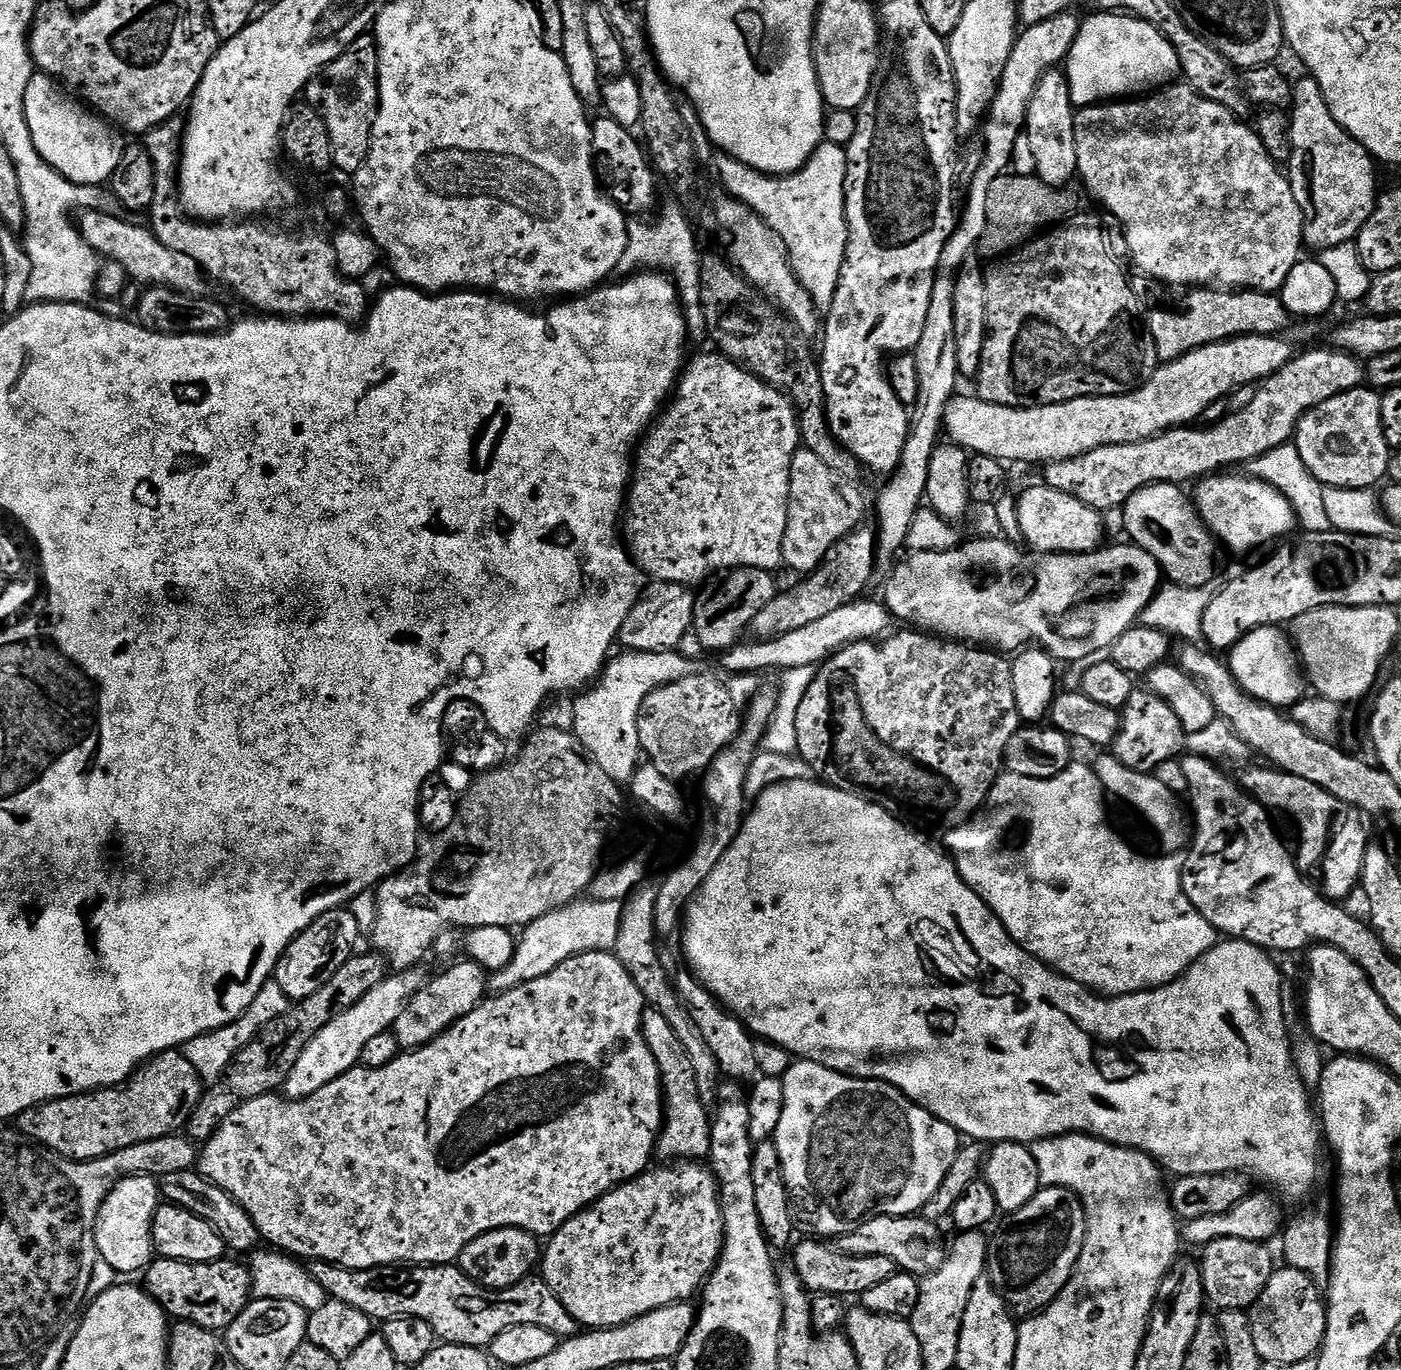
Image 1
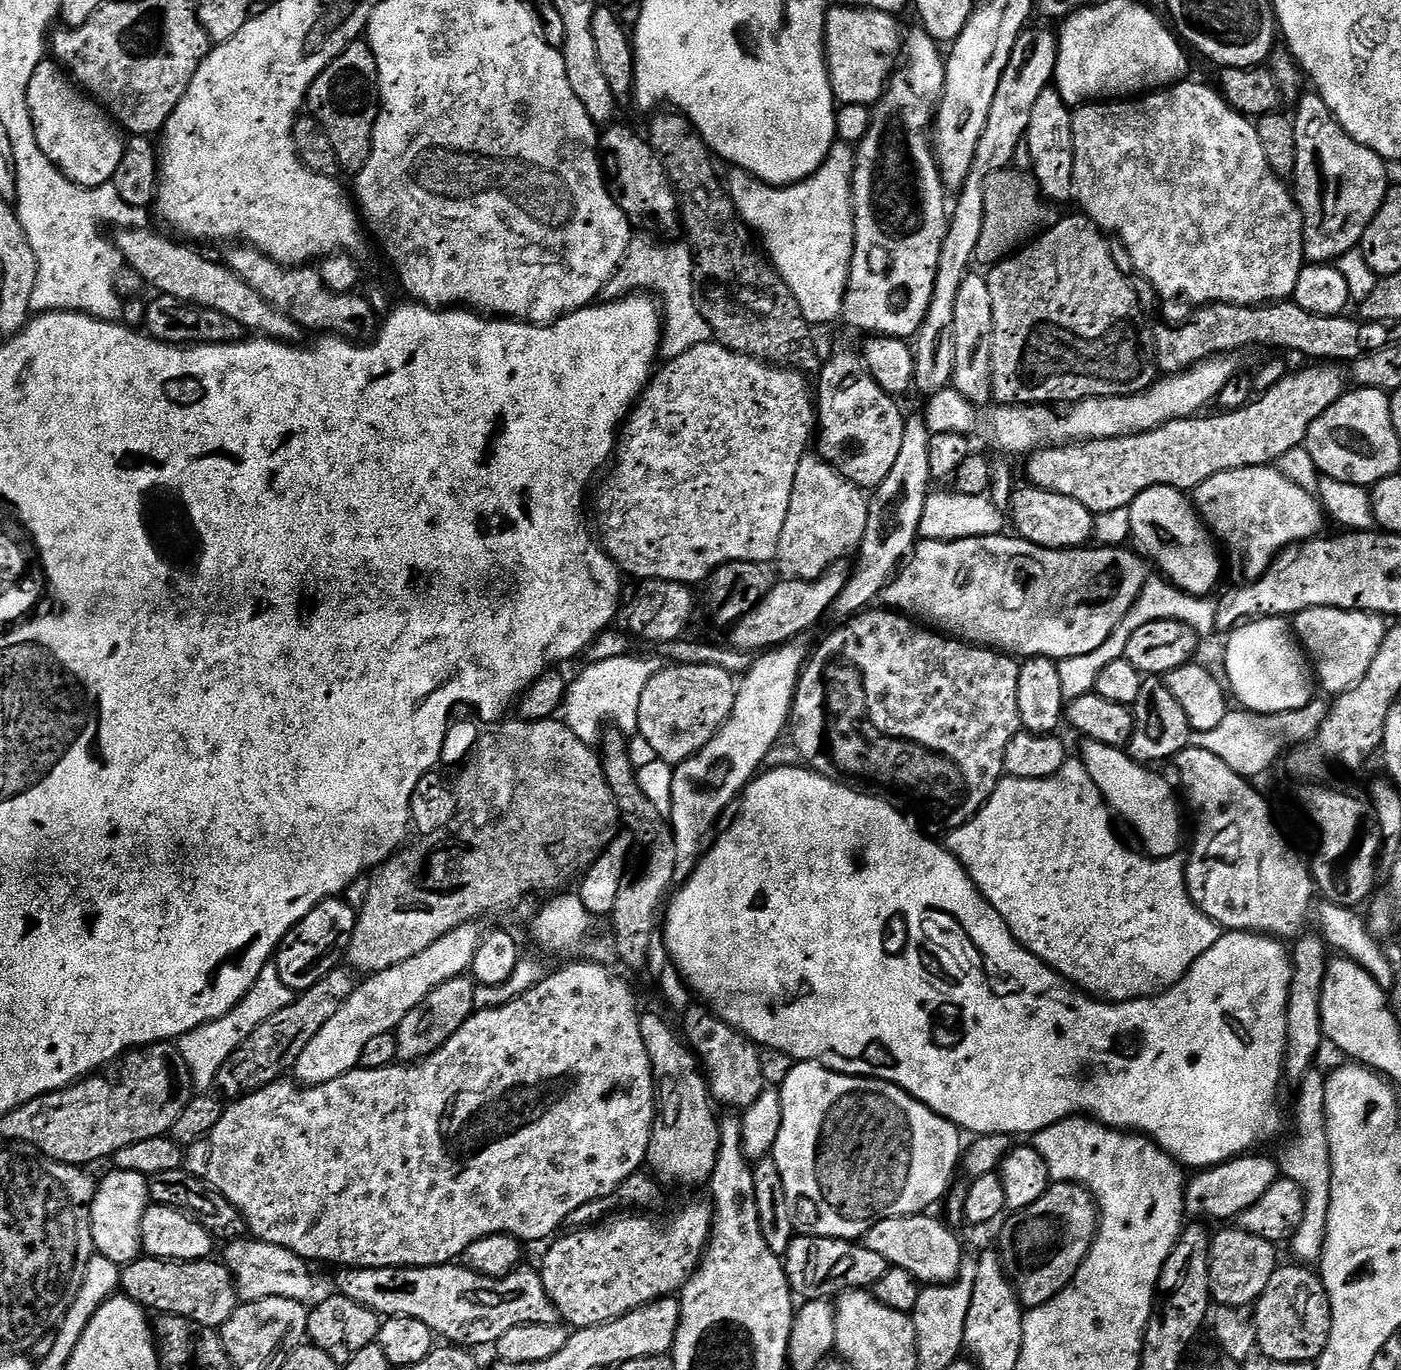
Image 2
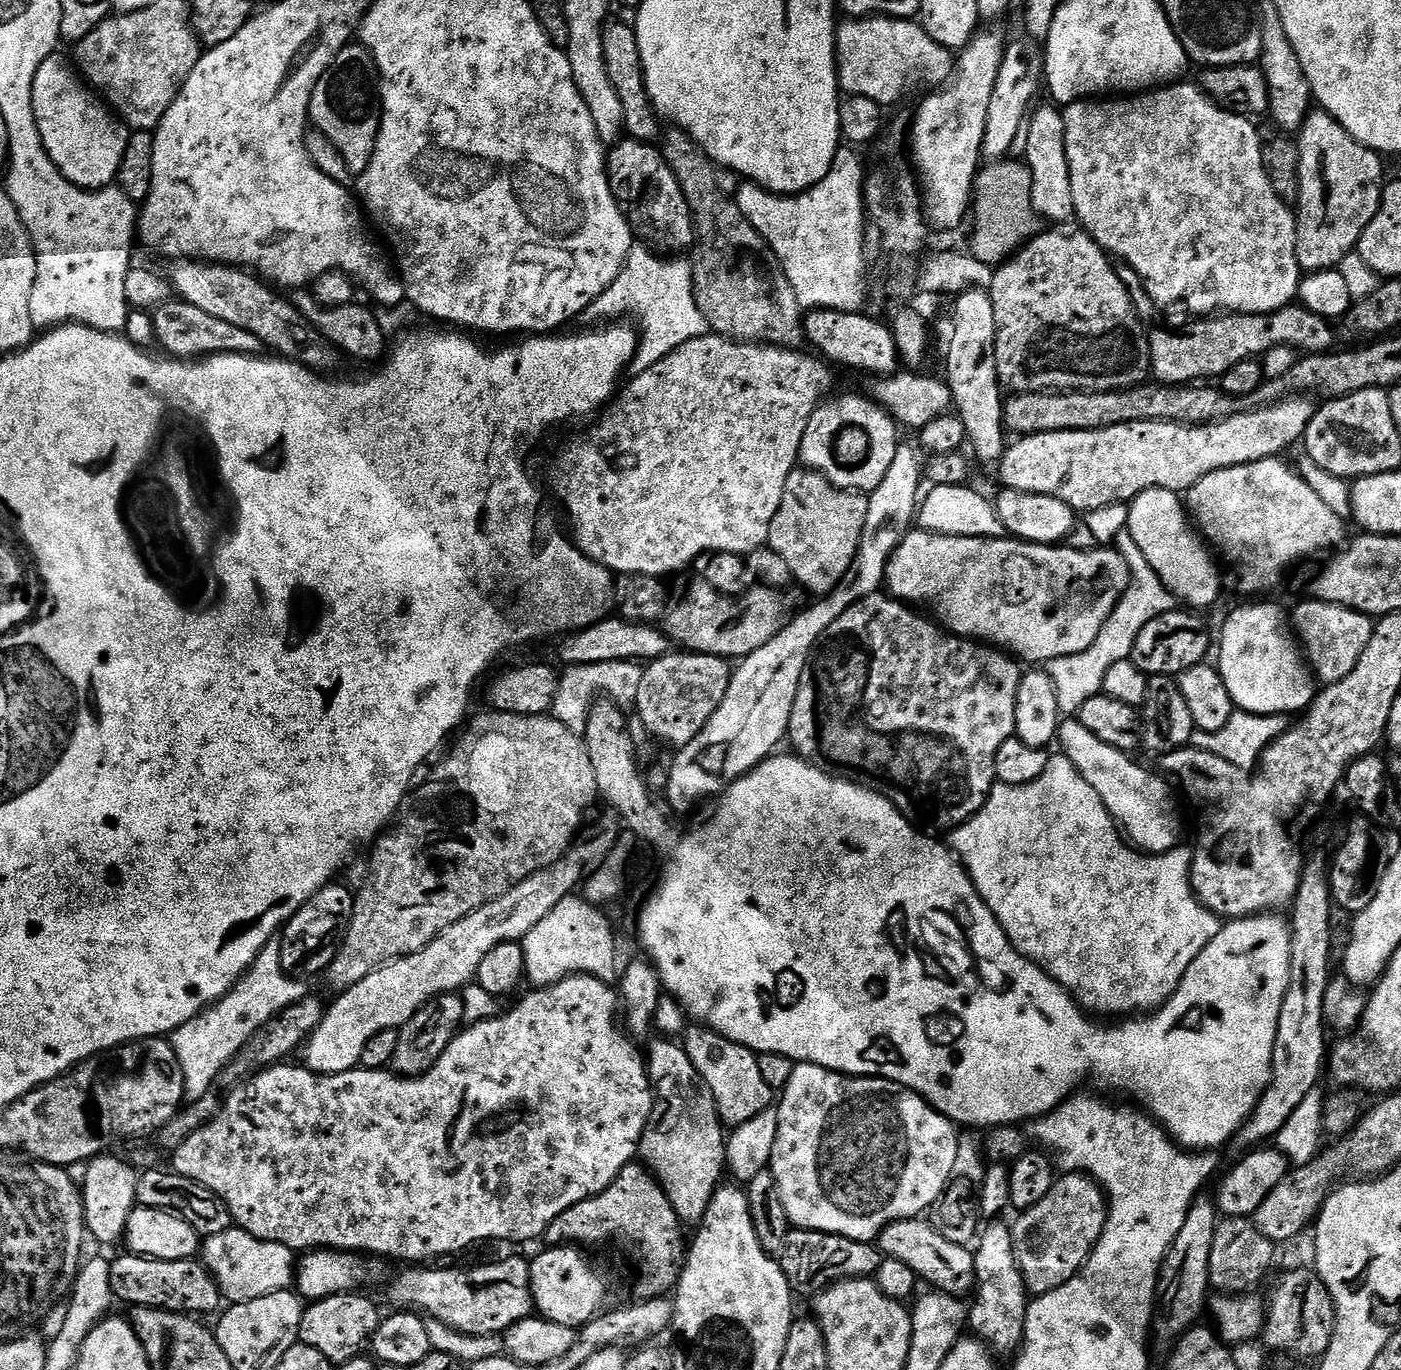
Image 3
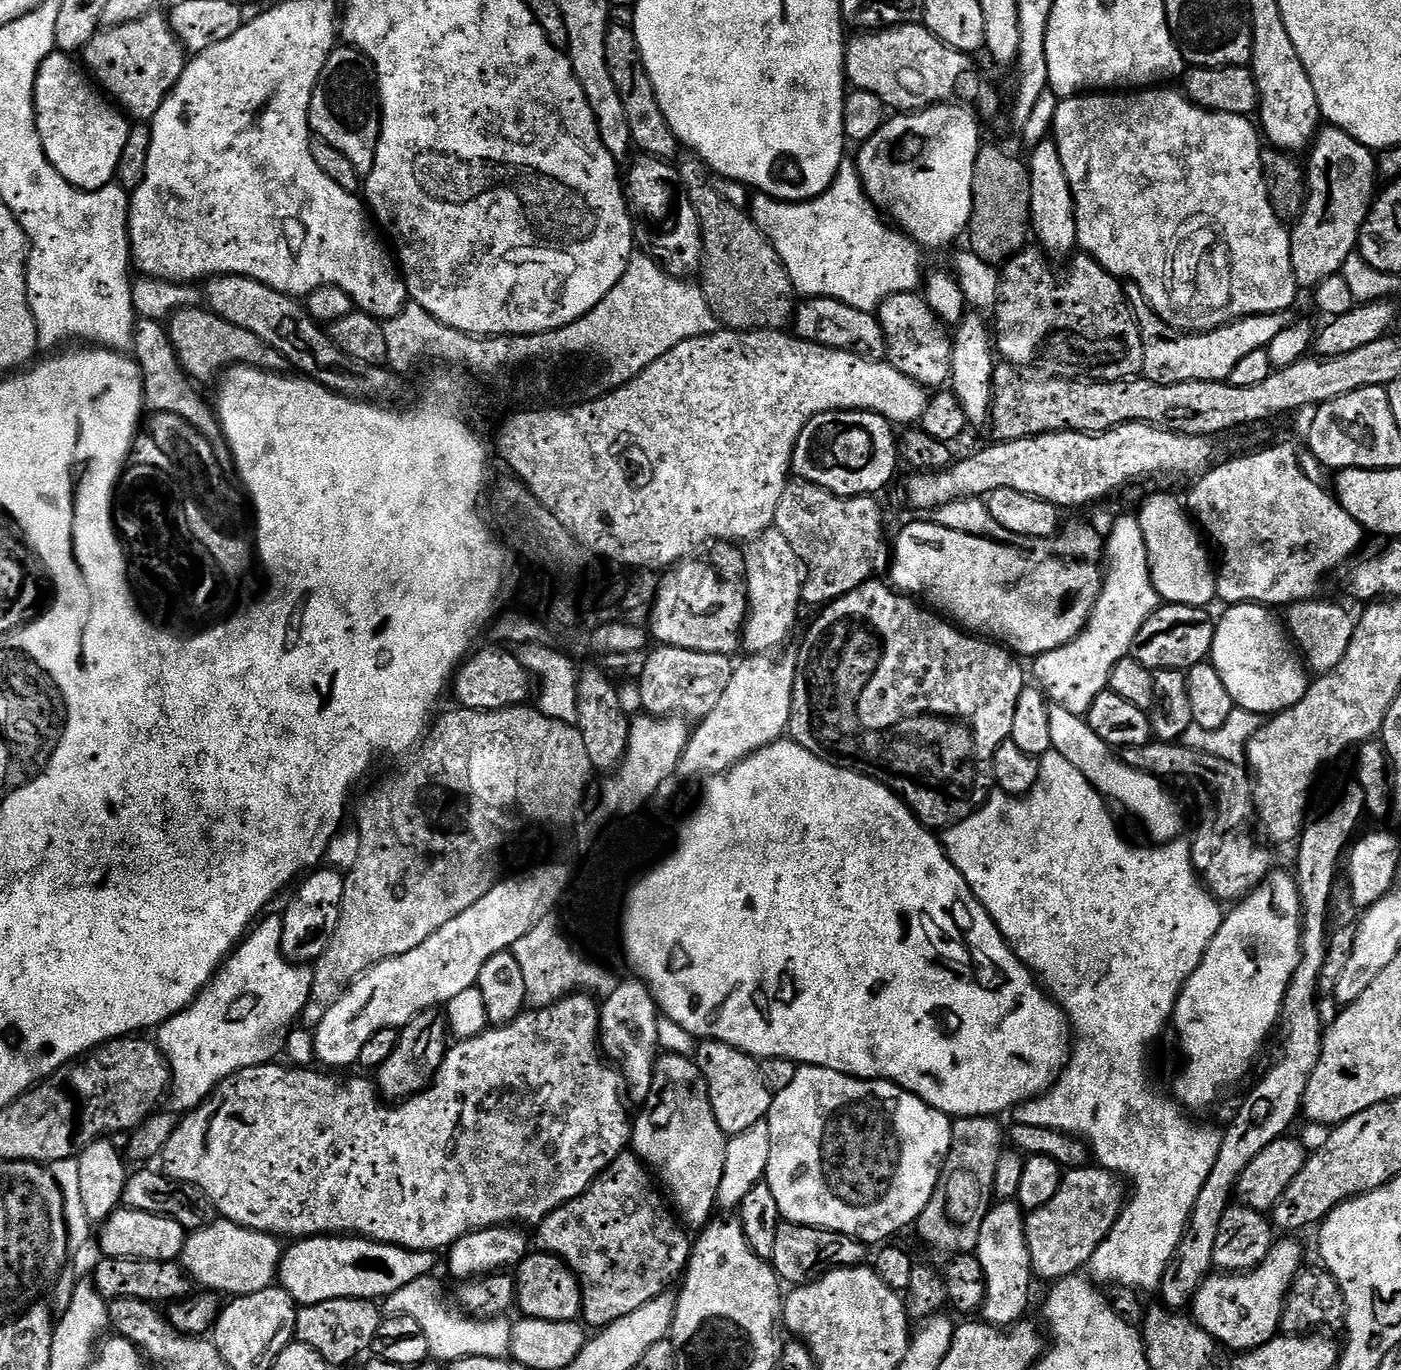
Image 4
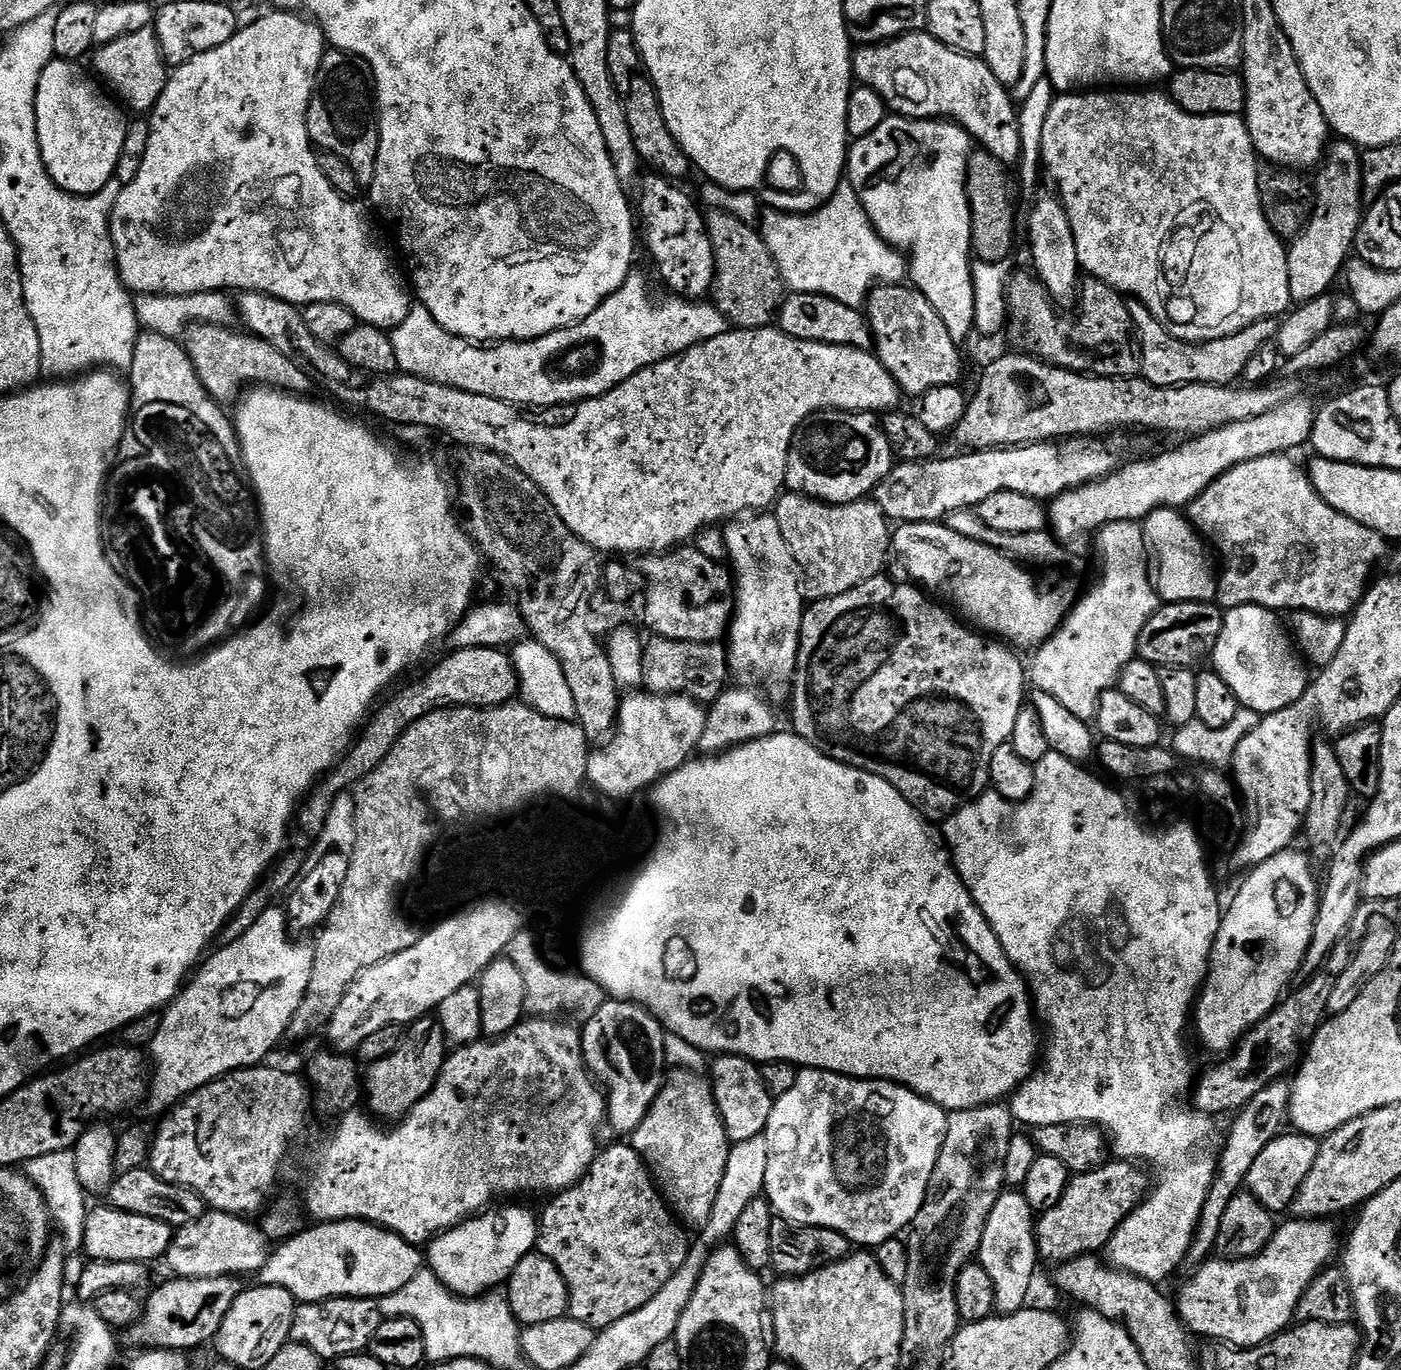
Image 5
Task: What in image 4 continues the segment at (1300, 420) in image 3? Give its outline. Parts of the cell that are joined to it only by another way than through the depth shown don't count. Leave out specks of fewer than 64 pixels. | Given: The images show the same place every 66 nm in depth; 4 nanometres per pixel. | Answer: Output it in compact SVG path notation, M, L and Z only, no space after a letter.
M1123 424L1112 428L1109 432L1095 434L1090 432L1047 432L1025 440L992 442L989 448L982 449L977 456L968 456L965 460L957 459L950 467L944 468L940 472L920 470L912 474L908 480L908 504L920 512L932 514L938 508L955 500L964 500L968 497L986 498L994 490L1022 490L1022 494L1042 498L1061 510L1080 508L1083 504L1092 506L1111 497L1111 492L1116 492L1119 488L1134 483L1135 480L1156 476L1159 472L1169 472L1172 476L1193 475L1192 477L1203 473L1213 463L1212 444L1213 441L1207 436L1183 436L1177 432L1167 432L1164 428L1155 428L1149 424Z

